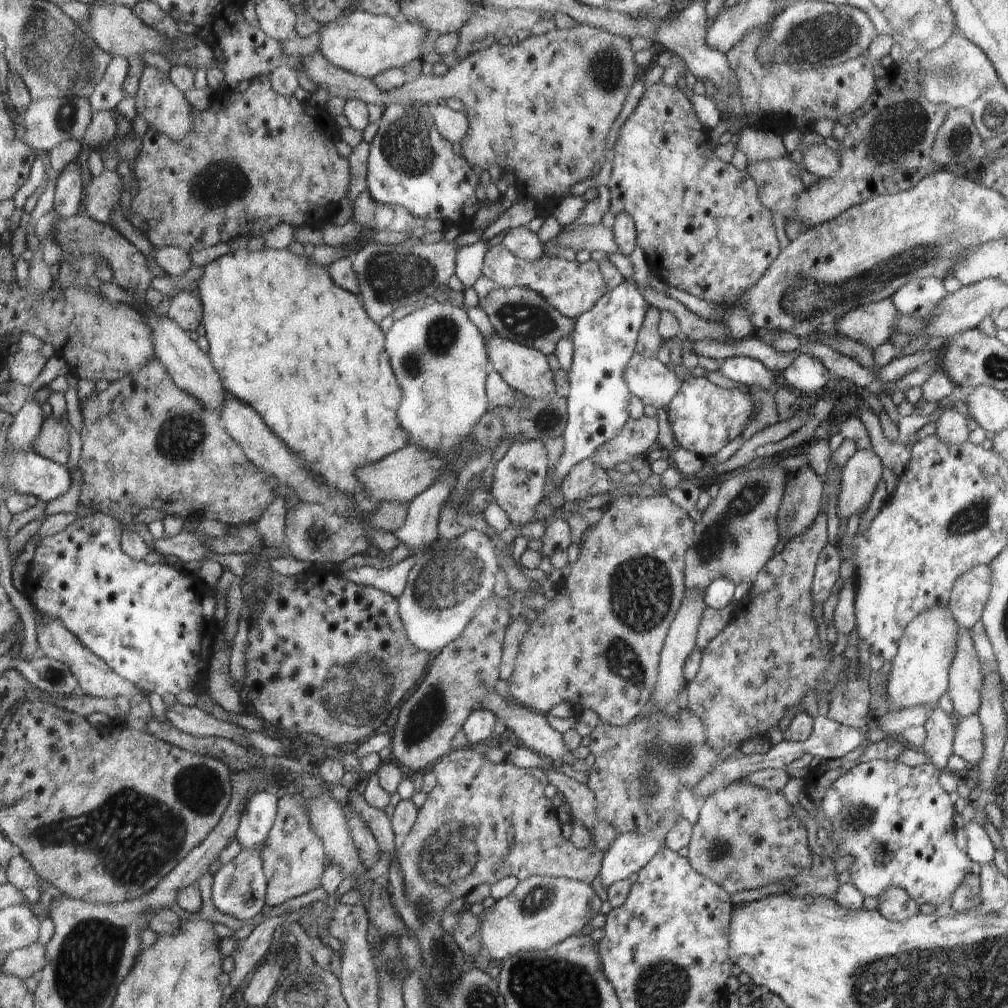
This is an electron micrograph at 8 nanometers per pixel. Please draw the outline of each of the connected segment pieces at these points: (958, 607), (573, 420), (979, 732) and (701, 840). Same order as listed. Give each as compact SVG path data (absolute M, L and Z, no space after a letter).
M991 566L972 567L958 578L947 603L957 626L970 629L980 620L991 591Z
M624 280L611 292L605 293L593 304L590 310L575 320L573 328L573 359L568 372L570 388L567 396L568 422L562 434L564 448L559 459L550 462L543 484L543 498L560 487L564 477L580 461L592 458L600 446L614 440L620 428L630 418L628 404L632 392L628 390L624 372L628 360L636 352L638 332L646 318L650 304L644 300L634 282Z
M978 714L958 721L953 738L953 754L964 758L968 766L979 764L984 752L984 731Z
M744 780L734 781L714 791L699 807L699 816L693 824L687 859L700 874L724 887L729 894L760 888L772 882L794 879L800 871L810 867L810 850L806 830L792 812L784 796L758 788Z

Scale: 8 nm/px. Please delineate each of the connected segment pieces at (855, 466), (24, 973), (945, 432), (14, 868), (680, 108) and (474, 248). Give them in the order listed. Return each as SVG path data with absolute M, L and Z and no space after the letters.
M873 449L858 450L842 467L836 514L849 521L867 509L881 479L883 464Z
M36 943L32 946L12 951L5 962L4 972L18 975L22 980L28 980L38 970L44 970L46 964L48 964L46 946Z
M953 408L935 418L935 434L942 442L949 445L963 443L974 424L968 416L960 415Z
M23 853L15 856L6 870L8 880L24 892L30 906L38 904L43 892L40 888L40 878L35 866L26 856Z
M661 80L656 82L656 84L651 84L650 88L644 92L644 96L640 98L638 106L634 108L634 114L622 126L618 140L616 141L612 173L607 183L611 195L610 207L615 218L616 215L622 213L628 213L632 217L635 224L635 231L637 232L637 244L642 248L649 270L652 272L658 285L670 285L696 298L702 298L702 300L710 300L710 302L716 302L716 304L732 307L768 272L781 251L778 245L778 239L776 238L774 221L772 220L773 212L769 208L766 208L763 205L763 201L760 200L758 185L755 183L755 179L751 176L751 173L747 169L743 171L736 170L732 166L732 163L720 160L719 156L714 154L710 142L706 142L706 140L708 140L708 134L702 128L700 119L696 116L696 112L694 112L694 106L680 92L680 88L677 86L666 86L666 84L662 84Z
M478 240L472 245L459 248L455 264L455 274L466 288L472 287L481 275L481 268L485 257L488 241Z

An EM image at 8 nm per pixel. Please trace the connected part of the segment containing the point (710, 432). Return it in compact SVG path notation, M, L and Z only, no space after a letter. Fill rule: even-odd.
M687 376L676 395L662 413L666 427L666 439L676 439L682 449L701 457L711 457L726 444L737 439L754 414L754 400L747 388L718 388L708 378Z

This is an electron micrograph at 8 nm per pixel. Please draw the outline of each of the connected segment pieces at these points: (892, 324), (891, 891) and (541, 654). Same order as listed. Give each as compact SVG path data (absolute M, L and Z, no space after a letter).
M890 298L864 304L839 320L840 334L874 351L896 333L896 320L900 315Z
M900 887L887 888L877 899L877 911L889 921L902 922L919 912L916 901Z
M665 494L649 497L635 495L632 498L624 496L624 499L618 498L614 504L606 507L595 526L590 526L582 535L579 543L581 551L573 565L572 572L564 578L564 590L549 594L546 604L537 612L536 619L529 624L525 637L521 638L512 674L507 680L509 697L523 707L528 707L542 715L546 715L556 704L569 702L575 716L584 710L594 710L600 722L616 726L626 726L632 723L634 716L642 712L650 694L653 694L652 690L655 690L659 663L662 662L660 648L662 648L664 638L667 638L666 632L670 632L670 626L685 596L683 585L685 554L692 542L694 525L695 522L690 519L688 513L676 506Z

